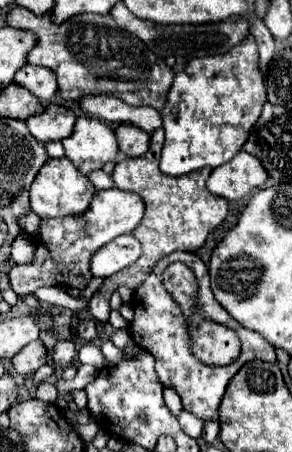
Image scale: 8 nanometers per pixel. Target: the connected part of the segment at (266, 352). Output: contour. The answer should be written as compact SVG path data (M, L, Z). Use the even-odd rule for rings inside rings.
M172 252L170 256L162 258L156 268L148 274L148 278L144 280L144 284L140 284L140 288L134 290L132 294L132 302L130 302L132 310L134 310L134 318L128 326L128 332L132 334L132 338L136 340L136 344L140 344L144 350L152 352L156 358L156 374L160 378L160 384L164 388L172 388L180 398L182 398L182 406L188 408L194 416L200 416L204 422L208 420L218 420L218 406L222 402L222 396L226 392L228 382L234 378L234 374L252 360L262 360L262 362L276 362L276 352L274 348L256 332L240 326L214 298L212 290L210 290L210 280L208 280L208 268L206 264L200 260L198 254L194 252ZM170 262L184 262L196 276L198 280L198 294L196 294L196 312L200 312L202 316L206 316L208 320L222 324L226 328L232 328L234 332L238 332L238 338L242 342L242 350L240 356L228 364L228 366L206 366L200 360L196 360L190 352L190 344L188 344L188 332L186 332L186 322L180 314L180 308L176 306L176 302L172 302L172 298L164 292L162 288L162 270L170 264Z

